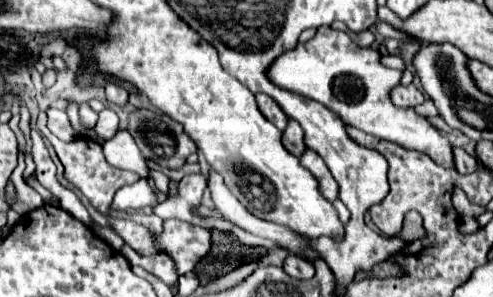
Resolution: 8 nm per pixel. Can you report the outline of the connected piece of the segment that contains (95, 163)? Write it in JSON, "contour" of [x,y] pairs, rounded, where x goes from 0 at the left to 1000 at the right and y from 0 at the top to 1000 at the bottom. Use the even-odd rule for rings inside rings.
{"contour":[[[91,377],[79,384],[75,397],[75,431],[83,438],[83,451],[108,485],[124,552],[132,559],[132,599],[152,626],[160,633],[176,667],[181,680],[201,707],[201,714],[217,714],[221,707],[221,687],[229,673],[229,653],[254,626],[254,620],[268,620],[282,603],[282,596],[268,579],[254,579],[254,572],[241,572],[241,566],[229,566],[225,552],[209,552],[213,525],[209,525],[209,505],[197,478],[189,471],[172,471],[172,465],[160,465],[152,471],[148,485],[136,485],[128,471],[120,471],[116,458],[108,458],[108,444],[95,431],[95,404],[91,404]]]}

